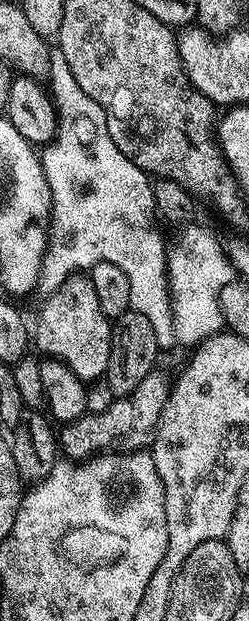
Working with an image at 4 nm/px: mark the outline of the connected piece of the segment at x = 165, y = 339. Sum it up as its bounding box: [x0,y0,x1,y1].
[40,51,178,351]

